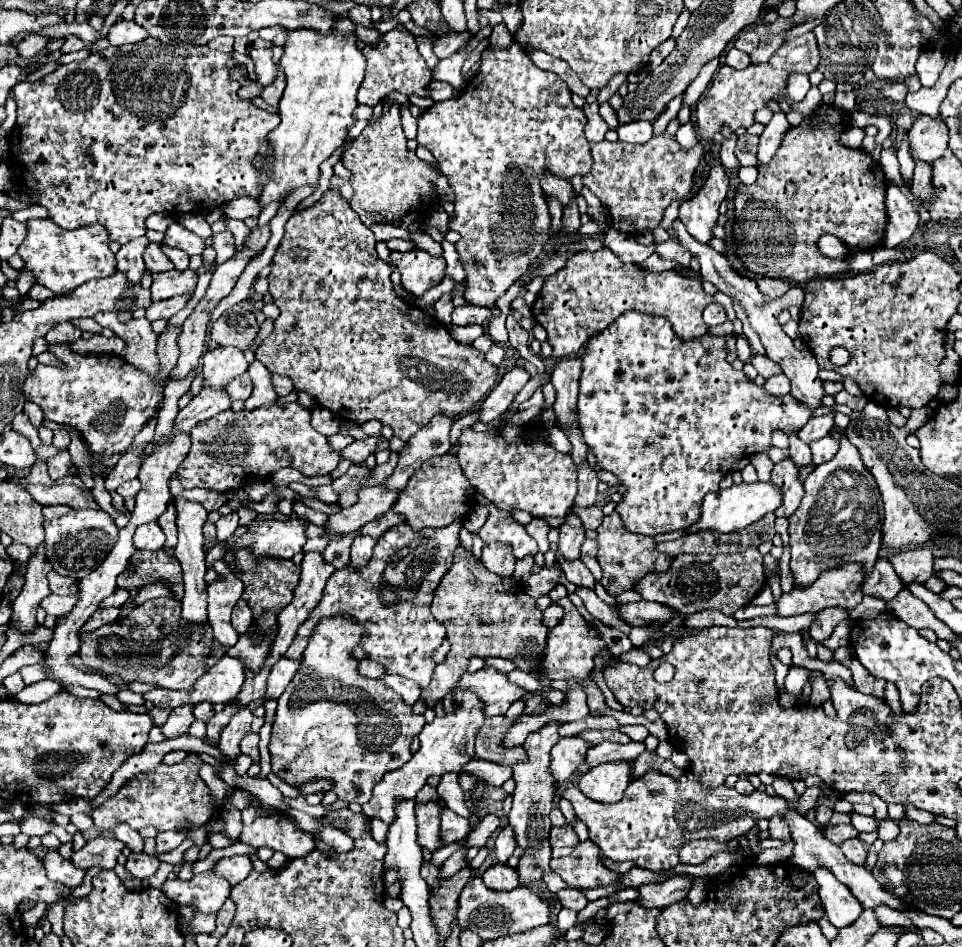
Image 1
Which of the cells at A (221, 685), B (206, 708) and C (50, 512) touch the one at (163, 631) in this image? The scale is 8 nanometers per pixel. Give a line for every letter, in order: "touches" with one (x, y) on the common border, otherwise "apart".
A: touches (196, 681)
B: apart
C: apart

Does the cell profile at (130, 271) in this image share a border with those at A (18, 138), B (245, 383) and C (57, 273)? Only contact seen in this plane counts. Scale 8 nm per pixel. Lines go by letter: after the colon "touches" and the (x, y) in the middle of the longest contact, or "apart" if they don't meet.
A: touches (132, 239)
B: apart
C: touches (116, 262)

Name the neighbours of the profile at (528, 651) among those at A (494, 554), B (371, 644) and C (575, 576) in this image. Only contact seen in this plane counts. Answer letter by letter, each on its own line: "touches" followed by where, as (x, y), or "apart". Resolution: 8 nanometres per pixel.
A: touches (493, 572)
B: touches (435, 590)
C: apart

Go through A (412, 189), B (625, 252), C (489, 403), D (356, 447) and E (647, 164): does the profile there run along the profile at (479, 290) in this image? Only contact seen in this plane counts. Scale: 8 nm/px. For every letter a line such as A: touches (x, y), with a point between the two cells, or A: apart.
A: touches (448, 184)
B: apart
C: apart
D: apart
E: touches (592, 161)

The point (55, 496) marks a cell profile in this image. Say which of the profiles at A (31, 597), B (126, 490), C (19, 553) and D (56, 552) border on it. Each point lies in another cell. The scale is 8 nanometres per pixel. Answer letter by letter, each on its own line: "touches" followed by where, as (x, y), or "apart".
A: apart
B: apart
C: apart
D: touches (85, 508)

